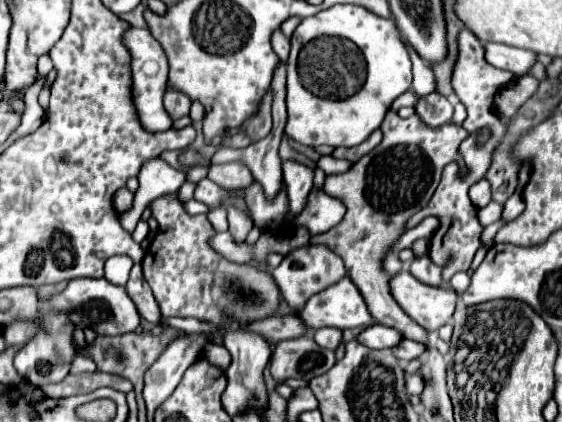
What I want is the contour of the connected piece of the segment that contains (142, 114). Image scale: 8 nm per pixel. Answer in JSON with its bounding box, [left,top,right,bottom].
[124,27,172,133]

